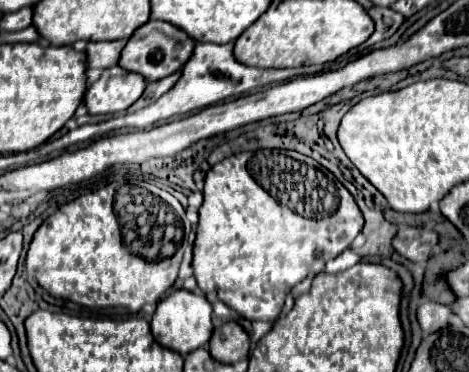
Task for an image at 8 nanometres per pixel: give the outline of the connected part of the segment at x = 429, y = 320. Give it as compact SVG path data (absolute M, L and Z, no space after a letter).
M429 300L421 302L417 308L417 320L419 320L423 336L449 326L451 314L453 314L451 308L445 304L437 304L437 302L429 302Z

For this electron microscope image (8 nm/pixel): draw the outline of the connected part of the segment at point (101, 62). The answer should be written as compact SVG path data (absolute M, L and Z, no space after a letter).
M113 40L113 42L87 42L87 68L109 68L117 64L119 54L127 40Z

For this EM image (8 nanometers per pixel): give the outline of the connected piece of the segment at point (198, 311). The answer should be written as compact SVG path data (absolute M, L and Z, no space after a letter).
M175 290L167 298L163 298L157 304L157 310L151 320L151 334L153 338L173 352L179 352L181 356L205 346L211 338L213 324L211 324L211 304L205 296L187 292L187 290Z

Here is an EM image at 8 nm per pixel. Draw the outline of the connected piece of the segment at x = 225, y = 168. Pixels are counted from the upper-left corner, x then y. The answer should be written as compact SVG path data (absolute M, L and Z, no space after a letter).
M257 150L257 152L241 152L235 154L231 158L225 158L223 162L215 164L207 176L205 176L205 190L203 190L203 204L199 208L199 226L197 226L197 238L195 238L195 246L193 246L193 276L199 284L199 288L203 292L217 292L217 298L227 304L229 308L233 308L239 316L247 318L247 320L267 320L273 322L281 310L283 310L283 302L285 296L291 292L291 288L301 282L303 278L307 278L313 272L321 272L327 264L327 260L339 256L351 242L353 238L361 232L363 228L363 214L357 208L353 196L349 194L349 190L345 186L339 184L339 180L335 176L331 176L331 172L327 168L323 168L317 160L307 158L303 154L297 154L293 150Z

